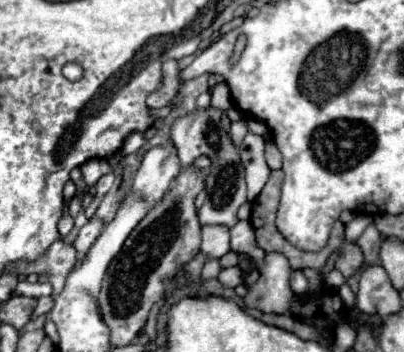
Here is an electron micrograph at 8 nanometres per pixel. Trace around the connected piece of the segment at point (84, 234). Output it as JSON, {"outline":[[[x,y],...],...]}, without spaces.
{"outline":[[[93,216],[93,218],[81,228],[81,232],[79,232],[77,240],[75,240],[75,244],[79,244],[79,260],[81,260],[81,258],[85,256],[85,252],[91,248],[91,244],[93,244],[95,238],[101,234],[101,230],[103,230],[103,220],[97,218],[97,216]]]}

